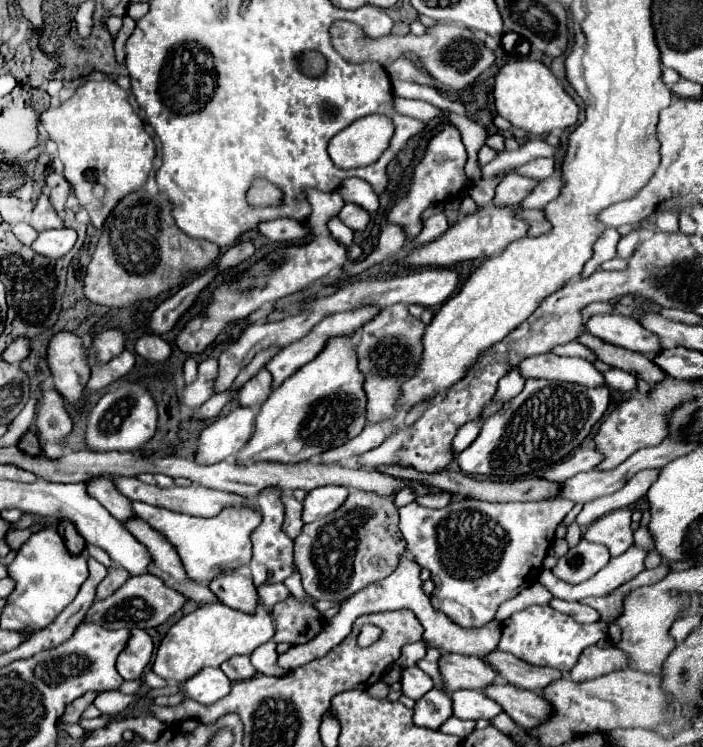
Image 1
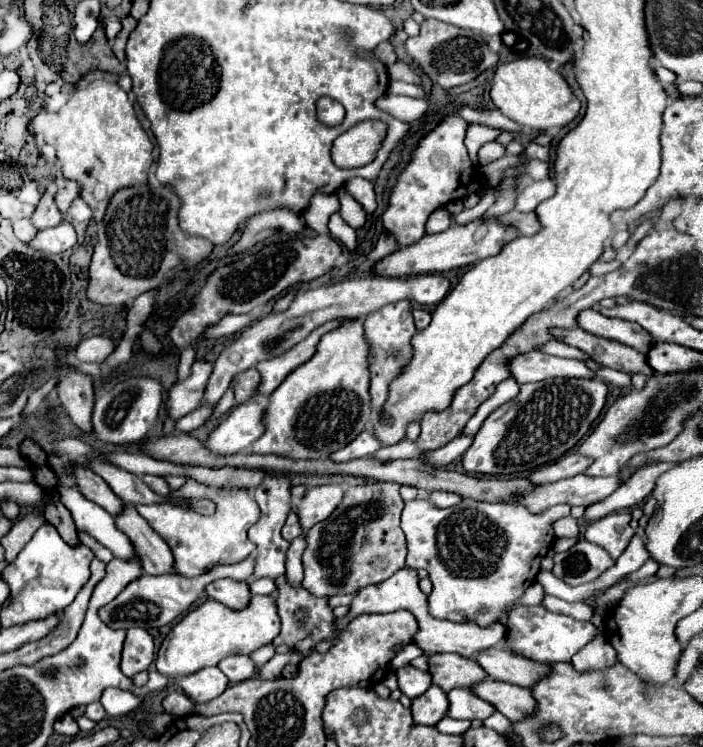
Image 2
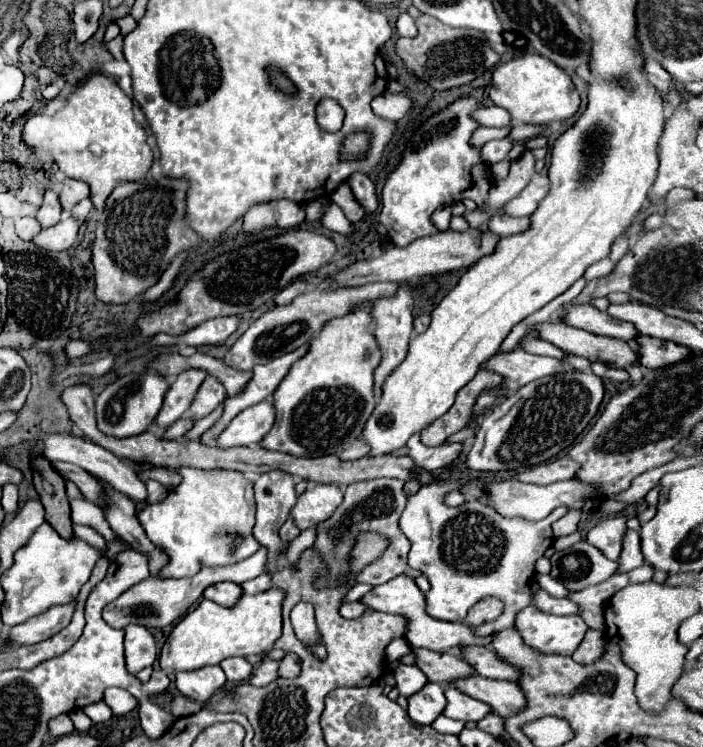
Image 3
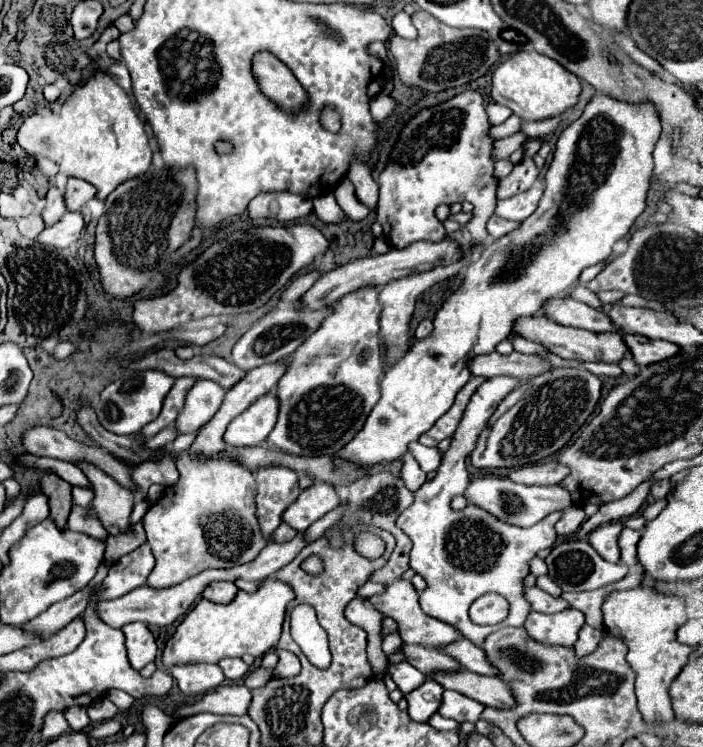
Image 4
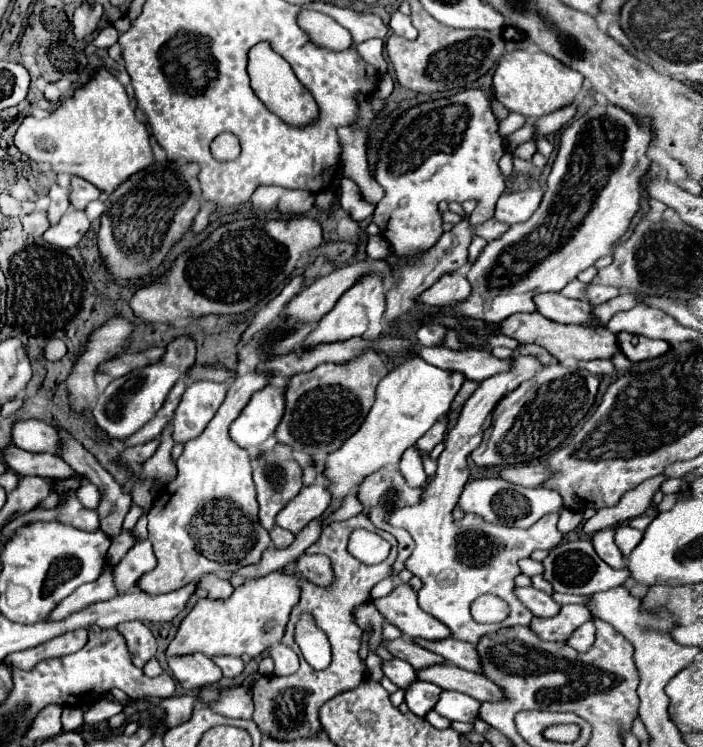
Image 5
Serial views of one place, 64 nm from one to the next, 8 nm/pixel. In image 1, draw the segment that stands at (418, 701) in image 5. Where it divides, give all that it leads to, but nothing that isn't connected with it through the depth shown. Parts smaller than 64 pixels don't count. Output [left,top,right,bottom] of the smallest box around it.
[414,688,452,730]

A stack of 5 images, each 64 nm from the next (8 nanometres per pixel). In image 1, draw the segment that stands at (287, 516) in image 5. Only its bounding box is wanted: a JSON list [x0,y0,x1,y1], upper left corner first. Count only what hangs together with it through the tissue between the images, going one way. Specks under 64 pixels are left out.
[302,486,348,524]

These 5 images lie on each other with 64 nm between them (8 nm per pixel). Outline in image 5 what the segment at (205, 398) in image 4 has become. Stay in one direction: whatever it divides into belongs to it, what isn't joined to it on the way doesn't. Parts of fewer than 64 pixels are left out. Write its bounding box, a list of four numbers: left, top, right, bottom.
[172,382,228,444]

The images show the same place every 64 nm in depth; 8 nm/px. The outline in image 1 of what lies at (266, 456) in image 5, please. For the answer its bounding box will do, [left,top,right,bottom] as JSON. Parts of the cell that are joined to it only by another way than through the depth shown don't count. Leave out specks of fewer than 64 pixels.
[250,486,294,586]

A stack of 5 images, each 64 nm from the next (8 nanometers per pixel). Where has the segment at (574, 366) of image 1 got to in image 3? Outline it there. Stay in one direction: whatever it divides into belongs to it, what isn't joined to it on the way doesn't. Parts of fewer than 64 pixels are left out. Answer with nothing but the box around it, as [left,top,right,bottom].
[482,350,566,386]

